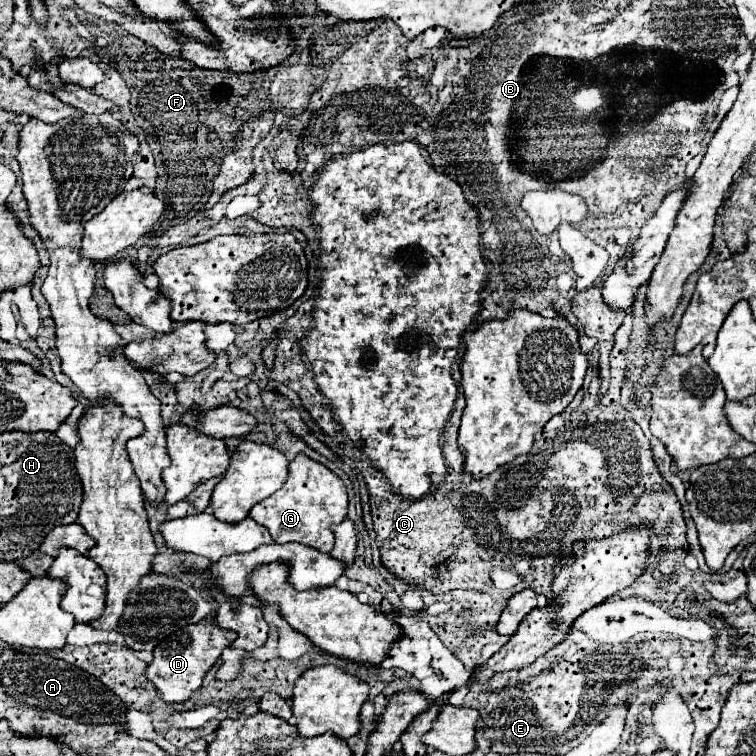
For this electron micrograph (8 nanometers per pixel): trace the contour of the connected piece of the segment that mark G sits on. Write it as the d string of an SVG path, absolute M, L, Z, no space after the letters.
M298 454L290 462L288 480L266 500L250 510L250 518L268 528L276 542L300 542L320 552L330 552L334 546L332 524L342 522L348 514L348 494L344 482L324 464Z

